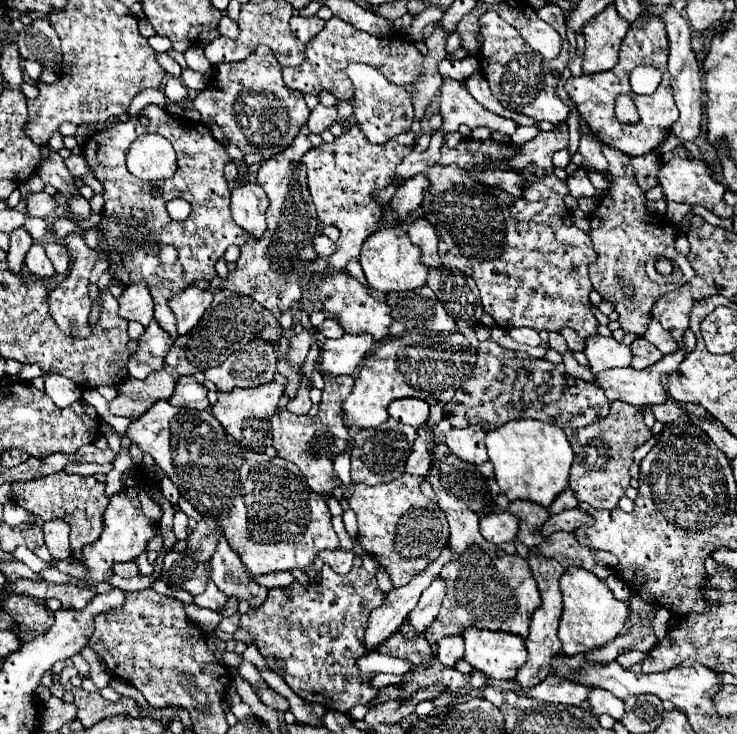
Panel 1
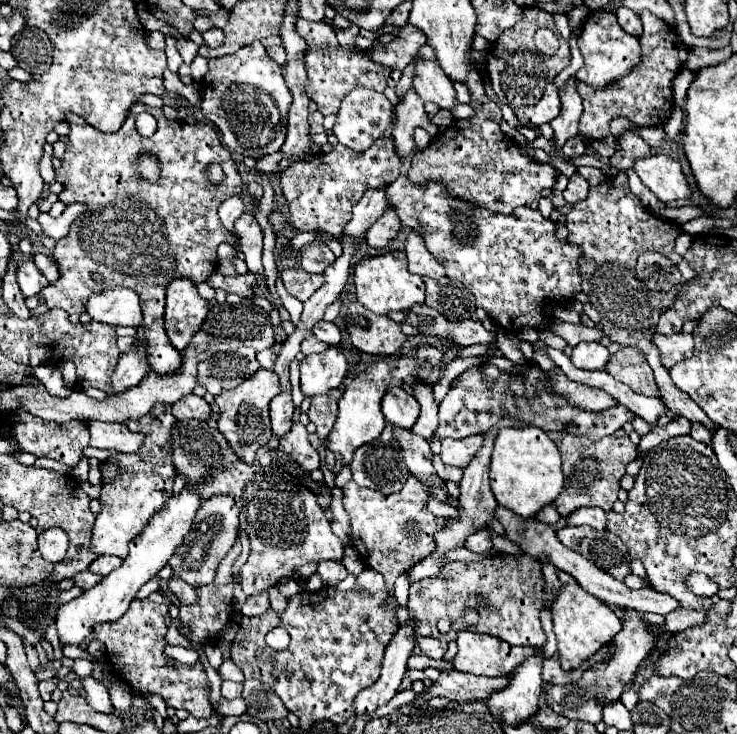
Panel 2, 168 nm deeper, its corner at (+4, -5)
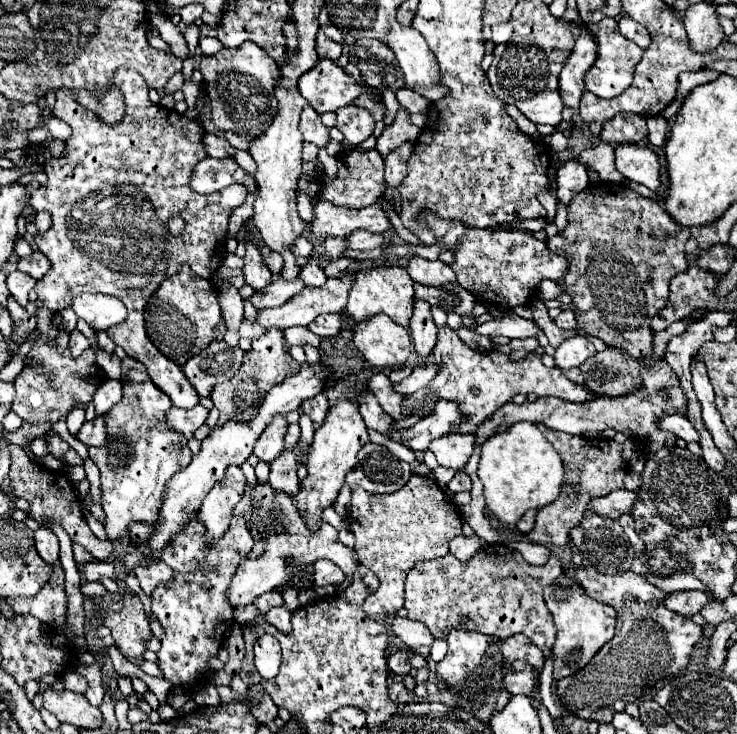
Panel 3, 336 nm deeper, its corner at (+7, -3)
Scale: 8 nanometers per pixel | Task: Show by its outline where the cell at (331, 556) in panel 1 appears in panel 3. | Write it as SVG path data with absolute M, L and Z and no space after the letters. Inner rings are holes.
M317 560L315 562L315 586L341 584L343 580L345 580L343 570L337 568L331 560Z

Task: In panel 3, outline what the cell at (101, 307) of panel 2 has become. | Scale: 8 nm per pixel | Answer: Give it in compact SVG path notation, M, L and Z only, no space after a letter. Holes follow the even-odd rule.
M81 294L73 298L75 314L83 318L93 330L107 330L125 320L127 308L117 296Z

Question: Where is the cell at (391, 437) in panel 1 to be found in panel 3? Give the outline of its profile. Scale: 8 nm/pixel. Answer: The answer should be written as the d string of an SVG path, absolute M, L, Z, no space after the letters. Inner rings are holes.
M367 442L357 454L357 460L359 464L347 474L347 484L361 486L371 494L395 492L411 478L409 464L397 460L381 444Z

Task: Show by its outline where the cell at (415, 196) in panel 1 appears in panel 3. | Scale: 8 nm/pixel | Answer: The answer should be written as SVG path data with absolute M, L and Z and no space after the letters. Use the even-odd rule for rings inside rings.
M357 230L347 236L351 250L373 250L383 246L383 234L375 234L369 230Z

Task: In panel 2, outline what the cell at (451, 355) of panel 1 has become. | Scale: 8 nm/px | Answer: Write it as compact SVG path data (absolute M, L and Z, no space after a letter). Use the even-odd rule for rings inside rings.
M420 346L414 354L406 356L406 358L382 358L378 362L372 362L366 372L358 374L344 390L342 398L340 398L340 410L338 410L338 418L334 422L334 428L330 432L330 436L326 438L326 448L332 454L340 454L342 464L350 464L352 462L352 454L356 452L356 448L360 448L362 444L368 444L372 440L376 440L384 426L386 420L382 416L380 410L380 400L386 394L386 388L390 386L412 386L412 382L416 378L420 380L430 380L430 382L438 382L440 376L444 374L444 368L440 364L442 352L434 346Z

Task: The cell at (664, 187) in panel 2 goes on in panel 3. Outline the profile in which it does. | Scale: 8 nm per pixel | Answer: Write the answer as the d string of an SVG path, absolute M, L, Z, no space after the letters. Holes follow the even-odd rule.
M623 144L615 148L615 164L617 170L633 182L647 186L657 192L661 188L661 172L659 158L651 148L639 148L633 144Z

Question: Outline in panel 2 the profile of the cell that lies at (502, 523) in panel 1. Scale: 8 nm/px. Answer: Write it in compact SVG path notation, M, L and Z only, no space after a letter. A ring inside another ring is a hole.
M484 528L484 530L478 530L476 534L468 536L468 542L464 542L464 548L468 548L470 552L474 554L482 554L482 552L488 552L492 548L492 540L490 540L490 532Z

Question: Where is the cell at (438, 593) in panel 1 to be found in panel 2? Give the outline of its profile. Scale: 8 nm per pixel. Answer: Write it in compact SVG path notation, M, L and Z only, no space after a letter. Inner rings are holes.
M412 620L398 628L396 636L392 638L392 642L386 648L380 678L372 686L364 688L354 698L356 716L368 716L368 714L376 712L380 706L384 706L390 698L396 696L402 676L406 672L406 662L414 648L414 632L416 632L414 628L416 628L416 624Z

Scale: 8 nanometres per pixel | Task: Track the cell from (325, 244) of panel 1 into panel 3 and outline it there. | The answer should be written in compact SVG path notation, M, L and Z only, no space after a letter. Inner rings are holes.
M317 254L311 256L309 262L301 268L301 278L303 278L303 282L305 282L307 286L313 286L313 288L319 288L319 286L325 284L327 276L325 276L325 272L323 272L323 268L321 268L321 260L319 260Z

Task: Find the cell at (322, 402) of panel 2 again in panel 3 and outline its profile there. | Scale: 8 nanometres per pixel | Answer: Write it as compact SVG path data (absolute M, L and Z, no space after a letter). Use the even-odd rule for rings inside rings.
M319 394L313 400L305 400L305 404L301 404L301 408L303 408L305 414L309 414L309 418L315 424L323 424L323 420L329 412L329 400L327 400L325 394Z

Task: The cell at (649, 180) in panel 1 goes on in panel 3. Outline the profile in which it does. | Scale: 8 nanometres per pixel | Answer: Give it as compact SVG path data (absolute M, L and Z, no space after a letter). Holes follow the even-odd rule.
M633 114L613 116L613 120L609 120L601 130L601 140L611 146L639 144L645 138L647 138L647 122L643 116Z

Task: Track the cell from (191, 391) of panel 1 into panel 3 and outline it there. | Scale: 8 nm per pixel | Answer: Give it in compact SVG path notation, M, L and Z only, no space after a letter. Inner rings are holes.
M201 404L193 406L189 410L173 406L167 412L167 422L169 422L169 428L173 428L177 432L183 432L187 438L193 438L195 430L205 424L207 416L209 416L209 410L205 406L201 406Z

